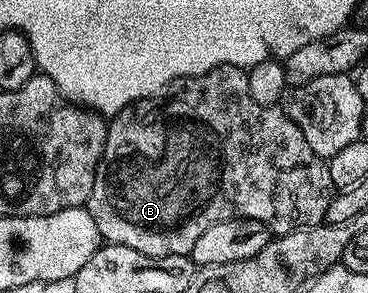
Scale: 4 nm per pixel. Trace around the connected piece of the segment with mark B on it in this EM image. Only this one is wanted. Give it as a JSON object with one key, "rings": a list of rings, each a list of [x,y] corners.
{"rings":[[[223,64],[214,70],[202,73],[201,76],[187,76],[178,81],[179,87],[184,88],[179,90],[178,96],[182,100],[182,107],[180,107],[181,124],[169,124],[166,119],[156,118],[156,120],[124,120],[125,118],[112,118],[107,121],[106,128],[106,146],[104,147],[104,159],[102,161],[102,192],[104,188],[104,220],[102,216],[102,240],[104,244],[121,244],[122,246],[130,246],[130,250],[138,250],[147,256],[187,256],[194,250],[194,242],[198,242],[198,237],[206,231],[210,226],[214,226],[214,222],[226,222],[230,218],[234,218],[232,212],[240,212],[240,160],[244,160],[244,214],[242,218],[254,218],[254,222],[262,222],[268,227],[269,233],[276,236],[285,236],[299,228],[309,228],[315,224],[325,223],[324,215],[330,206],[334,195],[334,189],[330,182],[330,170],[328,169],[325,157],[314,154],[314,150],[310,150],[310,146],[306,142],[306,138],[302,138],[302,130],[296,125],[291,115],[287,111],[284,112],[280,106],[259,105],[254,100],[253,95],[250,94],[250,82],[248,81],[248,73],[243,68],[238,66],[230,66]]]}

